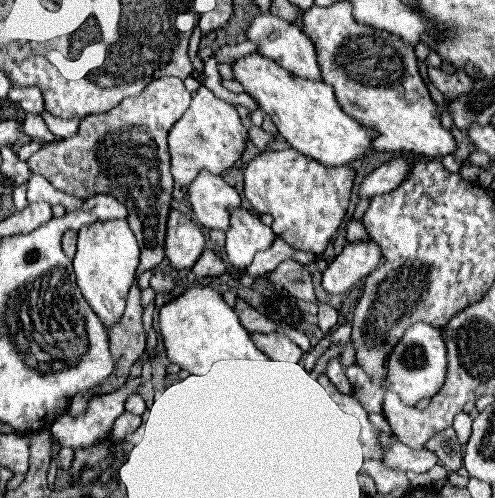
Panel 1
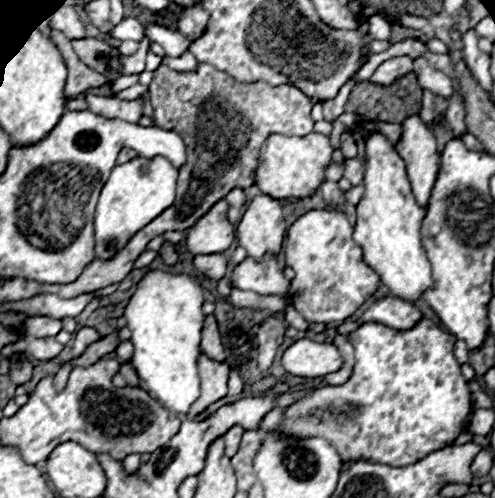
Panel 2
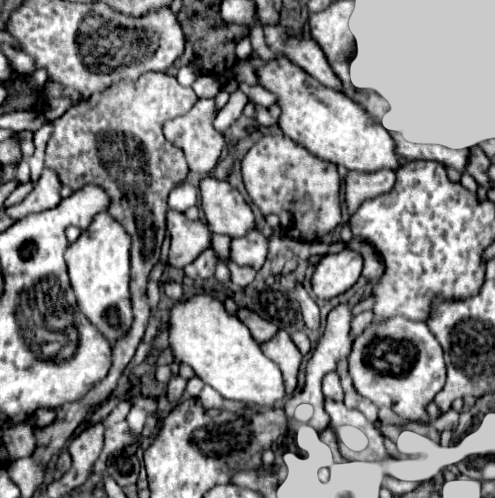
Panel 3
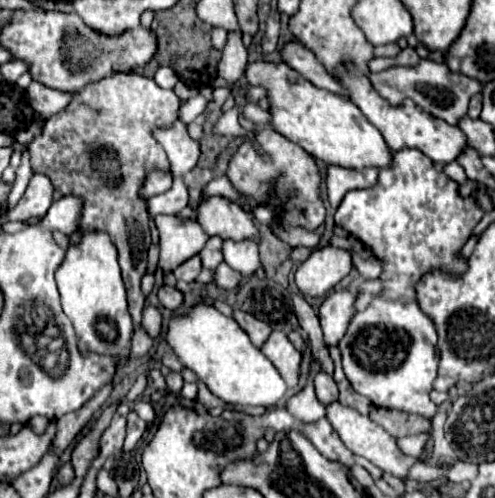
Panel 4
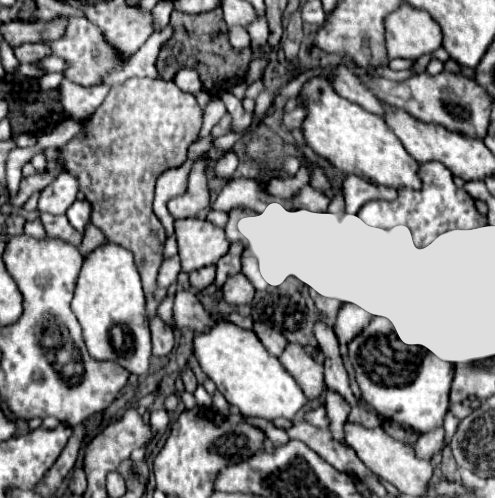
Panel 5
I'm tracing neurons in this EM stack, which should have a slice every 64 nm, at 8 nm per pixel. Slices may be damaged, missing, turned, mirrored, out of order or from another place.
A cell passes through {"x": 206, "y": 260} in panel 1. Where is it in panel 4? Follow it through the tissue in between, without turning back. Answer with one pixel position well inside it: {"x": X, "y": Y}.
{"x": 190, "y": 270}

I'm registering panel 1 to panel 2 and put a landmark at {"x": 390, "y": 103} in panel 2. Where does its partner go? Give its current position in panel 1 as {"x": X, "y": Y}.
{"x": 235, "y": 28}

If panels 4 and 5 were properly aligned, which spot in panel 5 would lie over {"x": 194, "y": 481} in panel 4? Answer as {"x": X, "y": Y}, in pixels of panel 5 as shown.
{"x": 204, "y": 486}

